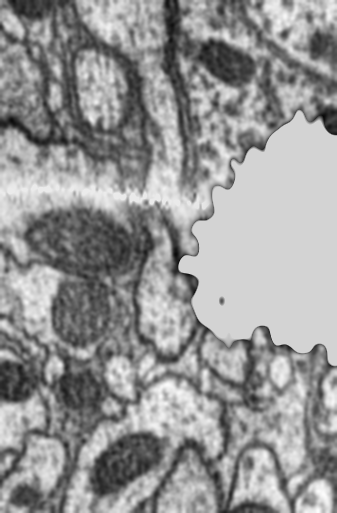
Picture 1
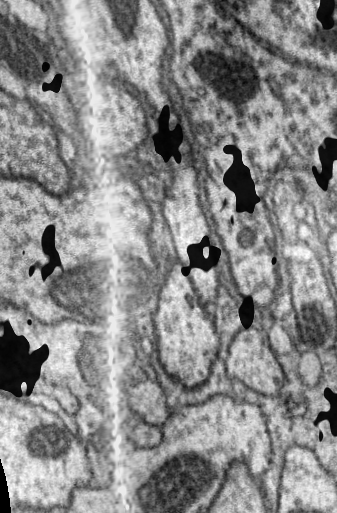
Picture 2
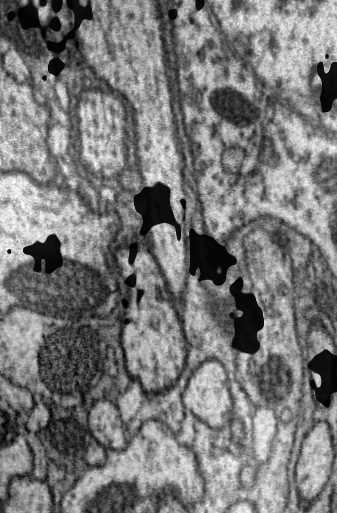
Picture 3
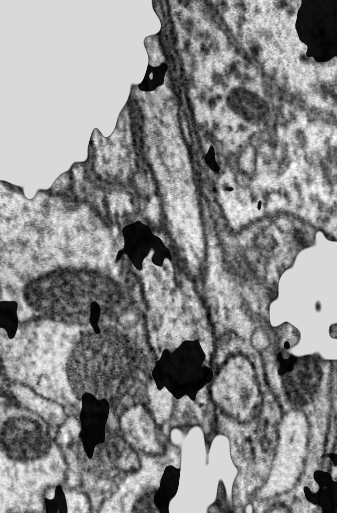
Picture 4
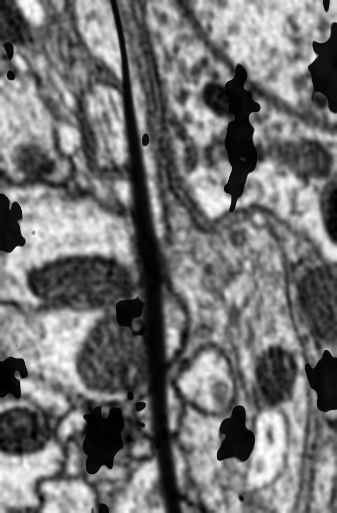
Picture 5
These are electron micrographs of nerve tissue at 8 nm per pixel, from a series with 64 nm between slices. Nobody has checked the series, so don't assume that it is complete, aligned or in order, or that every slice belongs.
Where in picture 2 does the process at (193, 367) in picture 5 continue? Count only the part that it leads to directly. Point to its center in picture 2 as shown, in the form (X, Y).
(251, 359)

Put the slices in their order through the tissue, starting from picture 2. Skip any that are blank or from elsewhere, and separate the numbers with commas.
2, 1, 3, 4, 5

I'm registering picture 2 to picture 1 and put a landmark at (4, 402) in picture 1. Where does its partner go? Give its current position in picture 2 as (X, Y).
(43, 460)

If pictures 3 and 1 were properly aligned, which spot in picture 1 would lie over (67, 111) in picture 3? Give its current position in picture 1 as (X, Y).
(63, 65)

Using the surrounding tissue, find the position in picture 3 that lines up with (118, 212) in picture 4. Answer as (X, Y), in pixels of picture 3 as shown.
(100, 204)

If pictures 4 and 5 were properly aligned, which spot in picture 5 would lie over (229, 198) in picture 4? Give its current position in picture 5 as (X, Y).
(202, 194)

